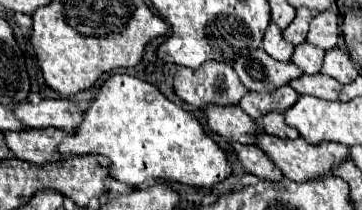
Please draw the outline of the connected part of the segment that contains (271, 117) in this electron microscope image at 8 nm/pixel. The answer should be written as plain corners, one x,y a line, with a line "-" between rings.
267,113
263,119
261,119
265,131
273,137
279,137
279,139
295,139
299,137
299,131
289,127
283,119
283,113

